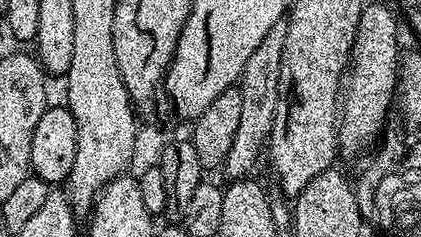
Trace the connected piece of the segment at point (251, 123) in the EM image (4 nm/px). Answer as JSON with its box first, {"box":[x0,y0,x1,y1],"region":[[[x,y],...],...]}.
{"box":[223,18,288,180],"region":[[[287,18],[274,21],[274,26],[262,37],[258,49],[250,53],[246,65],[240,74],[238,84],[244,100],[242,101],[242,117],[238,120],[238,133],[234,133],[234,141],[224,158],[223,174],[228,174],[229,180],[243,179],[248,171],[261,159],[262,152],[269,142],[272,134],[272,124],[276,122],[278,108],[282,103],[280,89],[280,74],[282,73],[282,49],[286,45],[286,33],[288,32]]]}

